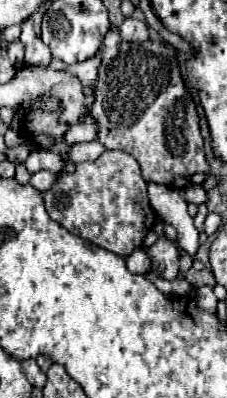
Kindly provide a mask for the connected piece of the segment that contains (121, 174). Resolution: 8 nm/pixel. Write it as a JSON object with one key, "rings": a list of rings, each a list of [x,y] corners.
{"rings":[[[107,150],[93,162],[75,164],[75,172],[61,172],[55,184],[43,192],[43,200],[49,216],[71,234],[121,258],[143,248],[147,232],[157,224],[157,214],[149,204],[147,182],[141,176],[139,162],[119,150]]]}

